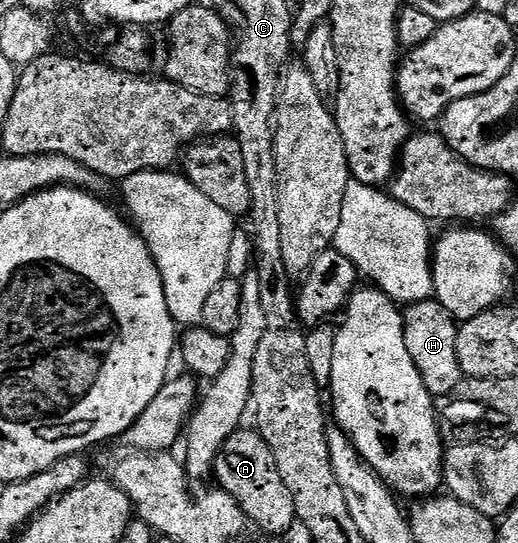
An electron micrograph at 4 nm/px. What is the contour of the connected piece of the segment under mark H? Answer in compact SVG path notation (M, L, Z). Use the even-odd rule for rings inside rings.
M435 298L414 303L403 308L404 336L406 337L406 349L410 349L410 358L414 365L418 365L418 373L426 385L426 389L434 397L443 397L451 393L459 385L465 376L458 365L458 323L452 314L447 311L443 303L437 303Z

